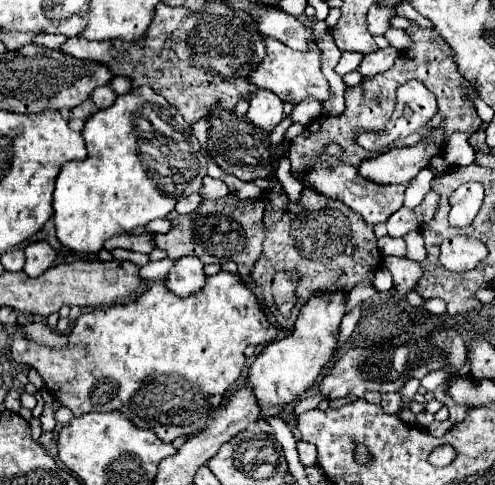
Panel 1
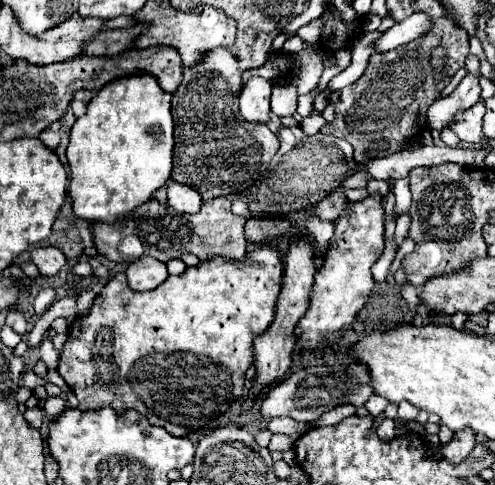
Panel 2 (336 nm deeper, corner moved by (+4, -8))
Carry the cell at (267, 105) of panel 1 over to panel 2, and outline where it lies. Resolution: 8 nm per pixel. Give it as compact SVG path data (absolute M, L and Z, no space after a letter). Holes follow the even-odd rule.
M250 78L240 92L240 114L248 122L270 120L270 94L272 82L266 78Z

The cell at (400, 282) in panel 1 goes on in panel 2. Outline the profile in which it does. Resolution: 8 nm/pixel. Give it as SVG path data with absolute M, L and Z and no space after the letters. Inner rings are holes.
M462 428L460 432L454 432L454 436L452 436L452 440L448 444L440 444L438 452L446 460L458 464L472 452L474 444L476 444L476 434L470 428Z

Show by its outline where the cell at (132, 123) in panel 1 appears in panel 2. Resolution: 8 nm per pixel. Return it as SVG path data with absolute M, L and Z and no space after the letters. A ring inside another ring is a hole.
M150 74L114 80L90 100L86 114L80 116L70 130L70 144L66 150L70 164L68 194L72 198L72 214L76 218L90 224L116 224L116 220L122 220L132 212L132 208L150 200L156 190L170 180L174 154L174 120L170 114L170 100L172 94L164 92Z

